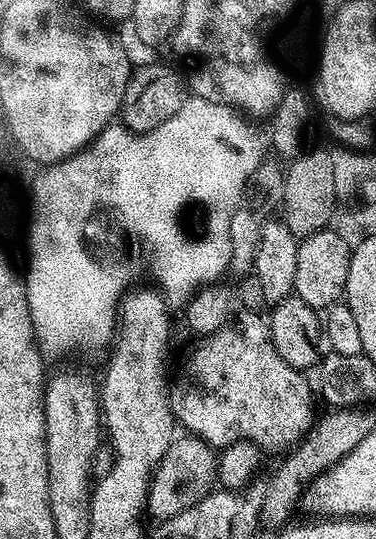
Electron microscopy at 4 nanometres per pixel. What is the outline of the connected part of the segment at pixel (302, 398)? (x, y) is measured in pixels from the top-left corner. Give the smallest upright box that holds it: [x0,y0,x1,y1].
[168,330,316,449]

